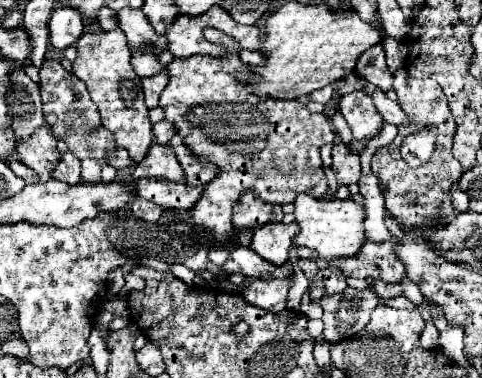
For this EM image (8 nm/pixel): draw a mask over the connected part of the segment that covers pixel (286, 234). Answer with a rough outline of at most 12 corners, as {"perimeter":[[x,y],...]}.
{"perimeter":[[265,223],[253,233],[251,249],[273,265],[289,261],[299,227]]}

